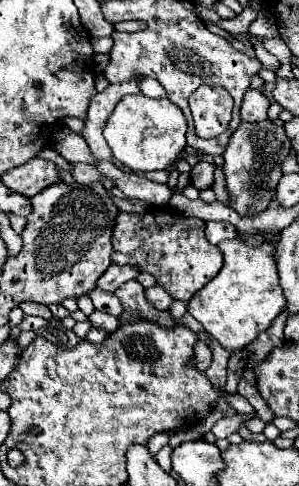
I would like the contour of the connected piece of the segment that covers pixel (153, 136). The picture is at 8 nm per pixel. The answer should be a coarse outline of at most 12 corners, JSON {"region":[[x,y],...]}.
{"region":[[167,97],[117,103],[103,131],[133,171],[167,169],[187,121]]}

